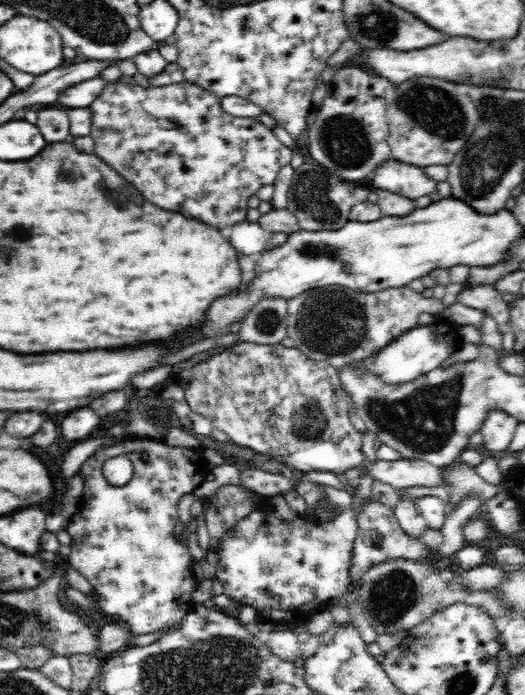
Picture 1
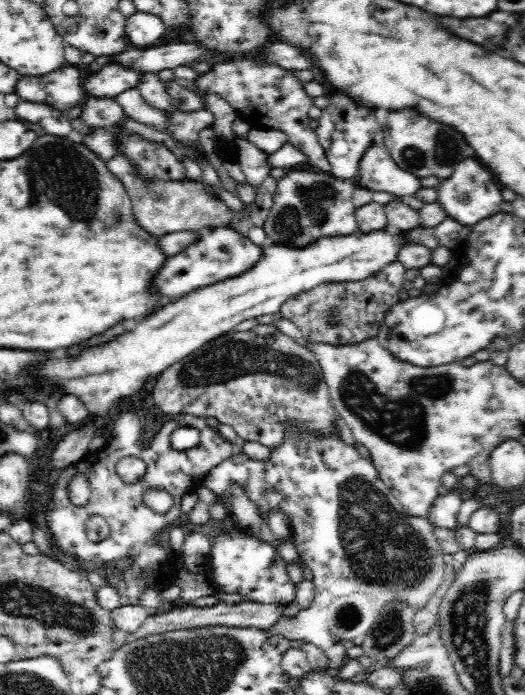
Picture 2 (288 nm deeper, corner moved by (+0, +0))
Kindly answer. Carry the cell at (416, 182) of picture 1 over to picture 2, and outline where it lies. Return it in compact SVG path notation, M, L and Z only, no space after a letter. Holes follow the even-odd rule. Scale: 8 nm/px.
M378 138L374 144L370 144L360 160L360 172L358 172L358 184L362 182L368 190L376 192L390 192L394 196L406 196L416 194L420 184L418 178L400 170L394 162L394 158L388 154L386 146Z

